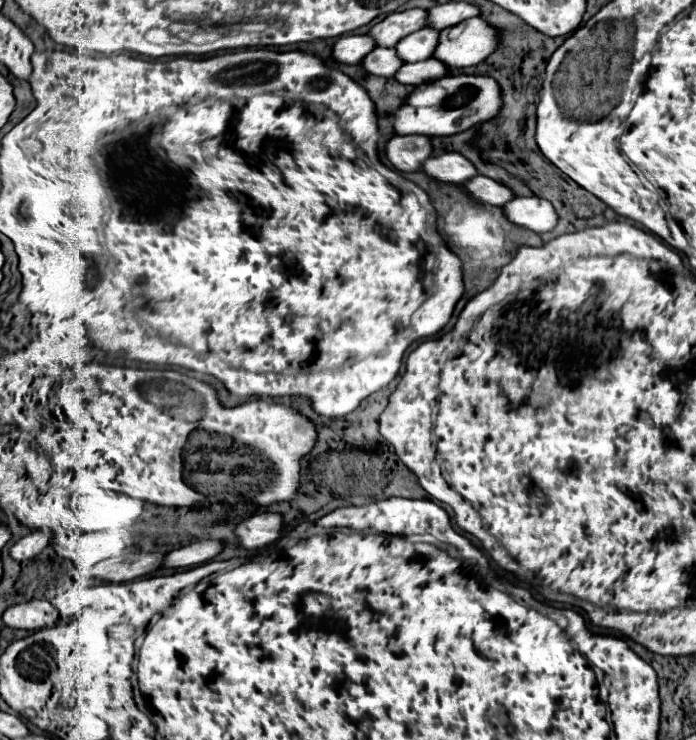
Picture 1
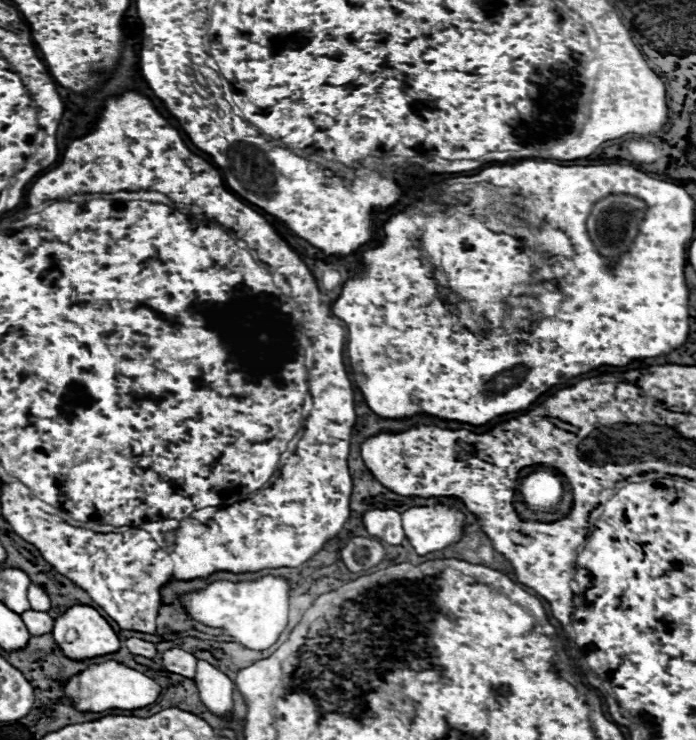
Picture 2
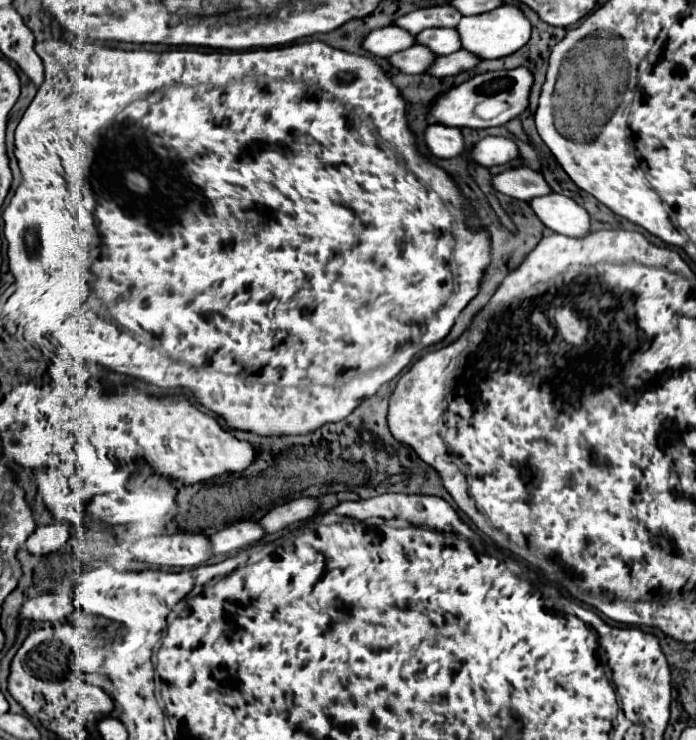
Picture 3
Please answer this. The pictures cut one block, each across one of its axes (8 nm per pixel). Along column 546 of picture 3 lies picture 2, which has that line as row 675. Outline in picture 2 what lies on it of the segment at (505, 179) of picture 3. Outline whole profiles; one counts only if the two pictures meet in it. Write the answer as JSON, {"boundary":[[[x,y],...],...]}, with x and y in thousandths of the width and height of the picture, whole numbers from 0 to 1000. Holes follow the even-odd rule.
{"boundary":[[[244,876],[233,884],[233,892],[236,892],[239,905],[244,905],[244,908],[256,908],[259,914],[273,914],[273,916],[279,916],[279,911],[282,911],[282,889],[279,889],[279,884],[267,881],[267,878]]]}

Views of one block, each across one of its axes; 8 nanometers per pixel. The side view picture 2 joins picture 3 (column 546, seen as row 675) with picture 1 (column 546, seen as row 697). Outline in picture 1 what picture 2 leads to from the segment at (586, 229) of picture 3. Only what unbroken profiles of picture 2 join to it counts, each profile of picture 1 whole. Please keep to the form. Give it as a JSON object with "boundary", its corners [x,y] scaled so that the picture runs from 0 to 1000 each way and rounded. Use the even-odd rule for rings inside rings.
{"boundary":[[[741,265],[724,278],[724,289],[733,300],[753,305],[770,316],[790,314],[802,303],[802,289],[796,289],[796,278],[773,265]]]}

